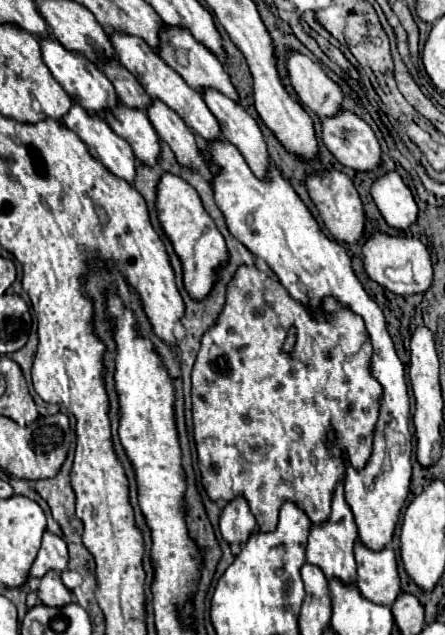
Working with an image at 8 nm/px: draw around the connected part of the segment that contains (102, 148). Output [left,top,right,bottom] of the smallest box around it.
[64,104,136,186]

